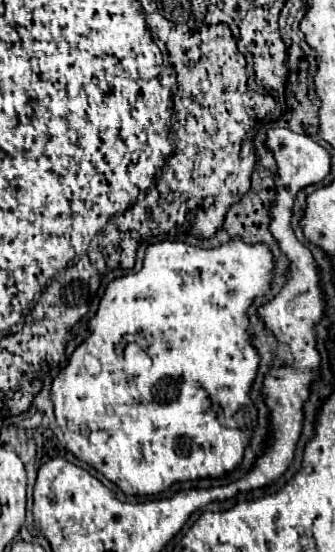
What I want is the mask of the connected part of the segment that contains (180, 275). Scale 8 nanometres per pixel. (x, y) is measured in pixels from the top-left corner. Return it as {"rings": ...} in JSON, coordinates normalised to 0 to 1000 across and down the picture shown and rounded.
{"rings":[[[693,433],[687,440],[657,444],[651,451],[591,451],[531,437],[484,437],[460,440],[436,451],[424,487],[412,495],[388,495],[352,502],[322,513],[293,567],[263,582],[269,607],[221,632],[203,661],[173,676],[155,690],[155,730],[167,763],[191,784],[191,810],[227,824],[227,832],[263,839],[287,853],[299,853],[322,871],[346,875],[370,897],[466,897],[501,886],[513,875],[609,868],[609,864],[663,864],[669,857],[710,846],[728,824],[728,810],[740,806],[740,788],[722,784],[728,774],[728,741],[740,737],[746,697],[764,683],[770,643],[740,618],[734,607],[734,560],[758,545],[758,538],[788,534],[806,520],[812,502],[812,458],[788,444],[734,444],[722,433]]]}

